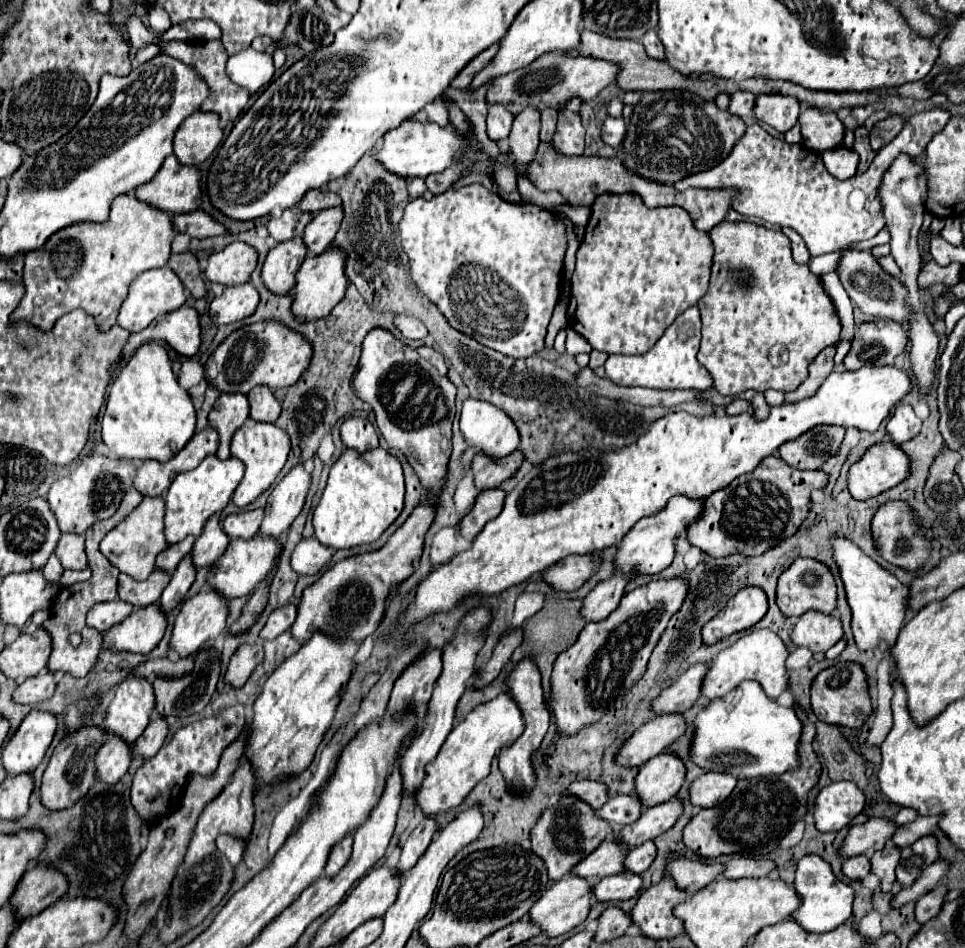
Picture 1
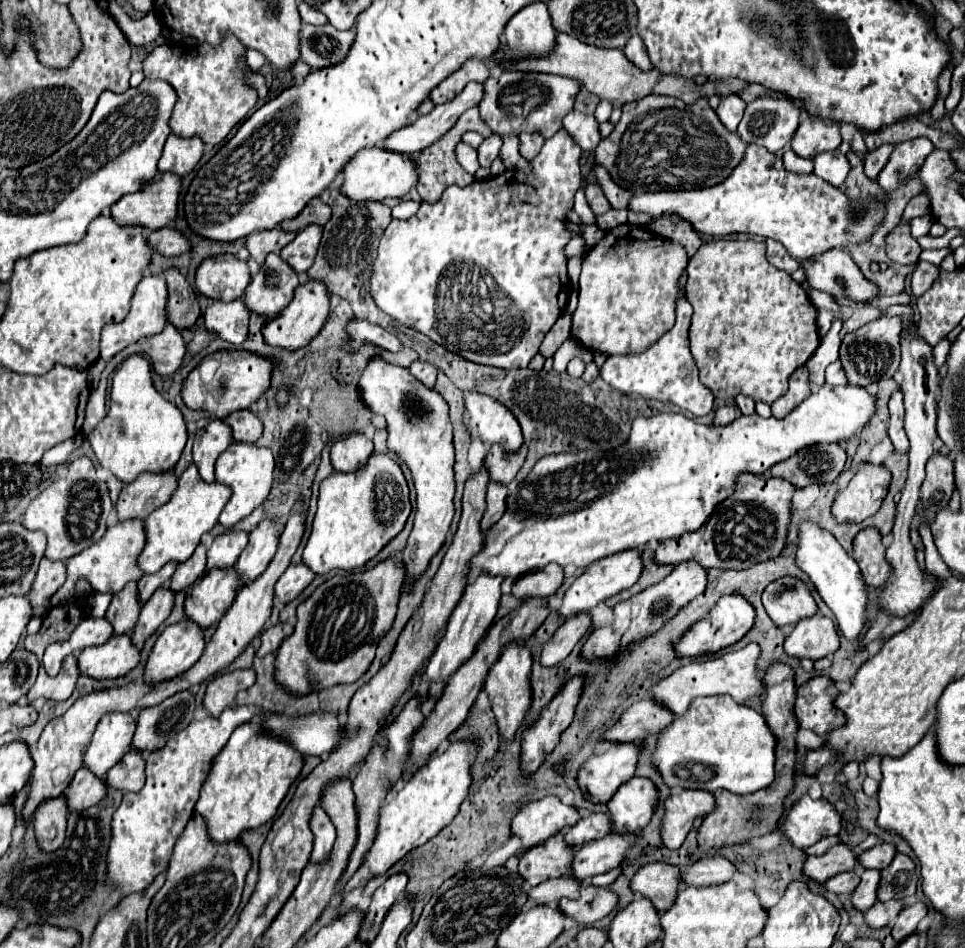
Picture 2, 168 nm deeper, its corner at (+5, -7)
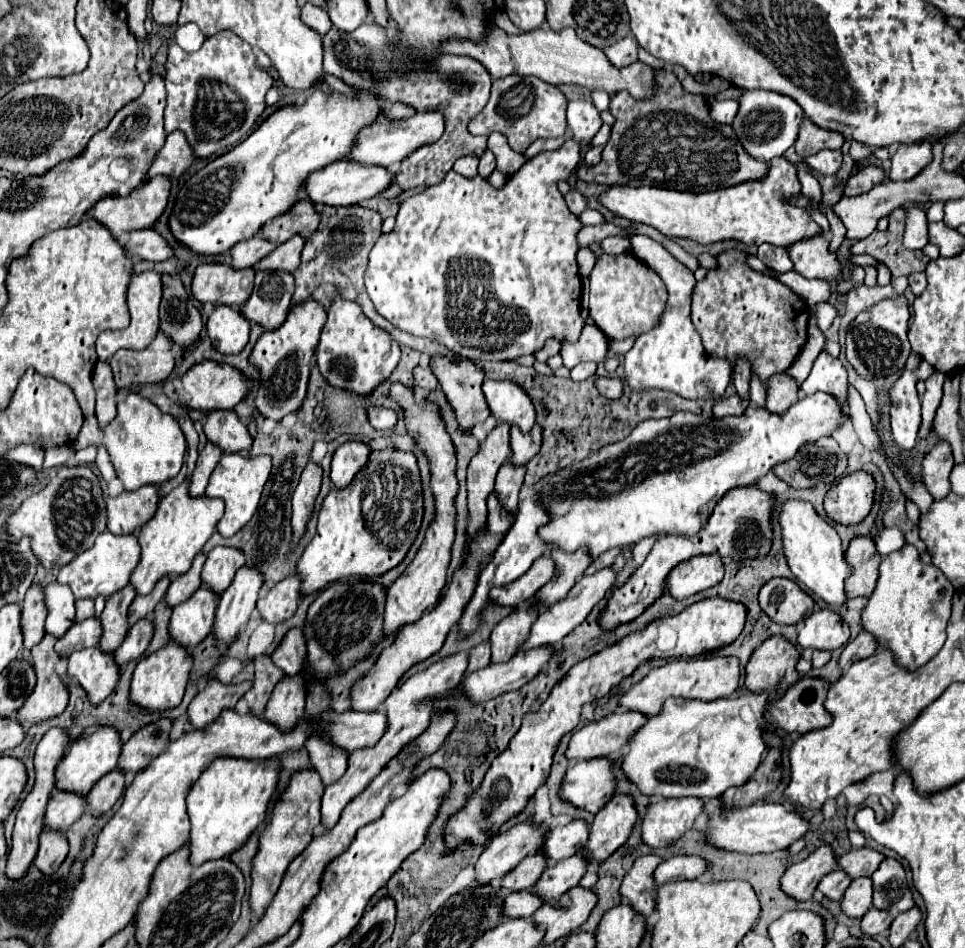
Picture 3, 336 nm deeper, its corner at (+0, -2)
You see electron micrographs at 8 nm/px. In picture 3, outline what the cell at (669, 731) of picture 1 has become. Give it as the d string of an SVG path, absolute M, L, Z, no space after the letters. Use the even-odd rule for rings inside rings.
M589 759L573 763L559 789L559 797L577 809L597 813L613 797L613 763L607 759Z

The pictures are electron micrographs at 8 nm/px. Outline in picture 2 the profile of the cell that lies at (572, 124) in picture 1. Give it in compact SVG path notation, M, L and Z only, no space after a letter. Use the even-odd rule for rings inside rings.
M562 128L552 138L548 138L544 142L540 154L532 160L532 166L534 166L534 174L532 176L526 176L520 170L506 170L500 176L490 176L490 178L480 180L480 182L474 180L472 184L468 184L464 188L450 186L450 188L444 190L442 198L436 204L422 202L418 212L412 218L408 218L408 220L392 220L390 226L384 230L384 236L382 236L380 248L378 248L378 258L374 260L374 266L372 266L370 288L372 288L374 302L386 314L390 314L394 320L398 320L402 326L414 328L414 330L430 336L436 344L444 346L450 352L460 354L466 360L472 360L472 362L478 362L478 364L496 366L496 368L504 368L504 370L526 368L530 364L530 360L534 358L534 354L538 352L546 332L558 320L558 316L562 314L562 310L566 308L566 302L568 302L570 278L566 274L564 246L568 244L572 234L564 228L564 220L566 220L566 212L572 208L572 200L574 200L576 190L582 186L580 154L582 154L582 150L574 142L574 138L570 138L570 134Z

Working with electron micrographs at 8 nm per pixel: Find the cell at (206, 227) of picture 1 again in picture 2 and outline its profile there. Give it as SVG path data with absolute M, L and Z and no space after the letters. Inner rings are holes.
M160 228L150 232L148 236L148 244L160 252L162 256L178 256L184 252L190 252L190 240L176 228Z

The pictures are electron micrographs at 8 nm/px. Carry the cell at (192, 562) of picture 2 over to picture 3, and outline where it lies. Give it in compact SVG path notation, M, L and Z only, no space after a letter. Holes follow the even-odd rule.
M199 553L195 559L193 559L193 565L191 569L177 577L175 581L171 581L169 589L167 589L167 597L165 597L165 603L173 609L175 605L187 601L199 587L201 587L201 569L203 569L203 563L205 563L205 555Z

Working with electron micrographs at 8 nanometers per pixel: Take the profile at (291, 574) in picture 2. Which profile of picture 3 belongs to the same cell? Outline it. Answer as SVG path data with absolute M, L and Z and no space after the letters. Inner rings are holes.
M287 577L267 591L265 597L257 601L259 617L269 625L279 625L291 619L299 607L299 577Z

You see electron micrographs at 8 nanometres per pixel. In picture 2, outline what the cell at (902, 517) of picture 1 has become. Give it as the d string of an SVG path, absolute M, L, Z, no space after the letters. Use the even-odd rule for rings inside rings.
M874 526L866 528L866 530L860 530L858 536L854 538L854 560L858 562L860 570L862 570L862 576L866 580L866 584L870 588L876 588L876 586L882 586L888 578L890 578L890 562L886 562L886 546L882 544L882 534L878 534L878 530L874 530Z

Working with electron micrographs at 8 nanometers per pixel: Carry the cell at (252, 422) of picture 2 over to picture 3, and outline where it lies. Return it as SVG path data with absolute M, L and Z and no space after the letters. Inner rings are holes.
M211 411L203 423L203 433L207 441L217 445L223 453L239 453L251 449L251 435L247 425L239 421L233 411Z

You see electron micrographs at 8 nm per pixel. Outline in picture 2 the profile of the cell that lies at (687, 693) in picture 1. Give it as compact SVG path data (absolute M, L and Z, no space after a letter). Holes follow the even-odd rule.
M648 696L636 702L636 708L632 704L620 716L620 720L608 732L604 732L604 738L612 742L640 742L650 734L662 732L666 726L670 726L670 722L674 722L674 714Z

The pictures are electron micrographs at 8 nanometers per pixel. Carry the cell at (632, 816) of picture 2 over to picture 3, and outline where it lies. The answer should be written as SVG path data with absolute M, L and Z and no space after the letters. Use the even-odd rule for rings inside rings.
M615 795L593 819L589 827L589 839L581 855L589 863L603 863L617 847L621 847L633 825L637 823L635 803L627 795Z

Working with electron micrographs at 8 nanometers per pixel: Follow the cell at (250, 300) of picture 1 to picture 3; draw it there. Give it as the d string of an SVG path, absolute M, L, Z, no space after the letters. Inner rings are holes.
M219 305L207 319L207 335L219 353L235 355L249 341L249 321L239 309Z

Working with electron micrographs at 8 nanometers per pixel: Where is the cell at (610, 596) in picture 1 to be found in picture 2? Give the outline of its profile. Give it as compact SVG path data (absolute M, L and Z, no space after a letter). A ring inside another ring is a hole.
M578 614L578 618L568 618L558 628L554 638L542 648L540 662L544 666L556 666L558 662L562 662L572 652L576 642L590 630L590 624L592 624L590 614Z

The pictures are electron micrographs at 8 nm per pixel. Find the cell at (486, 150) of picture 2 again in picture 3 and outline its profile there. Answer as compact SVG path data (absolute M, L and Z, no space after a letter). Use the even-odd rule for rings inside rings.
M487 149L479 159L479 177L485 177L485 181L487 181L493 171L495 171L495 155Z

